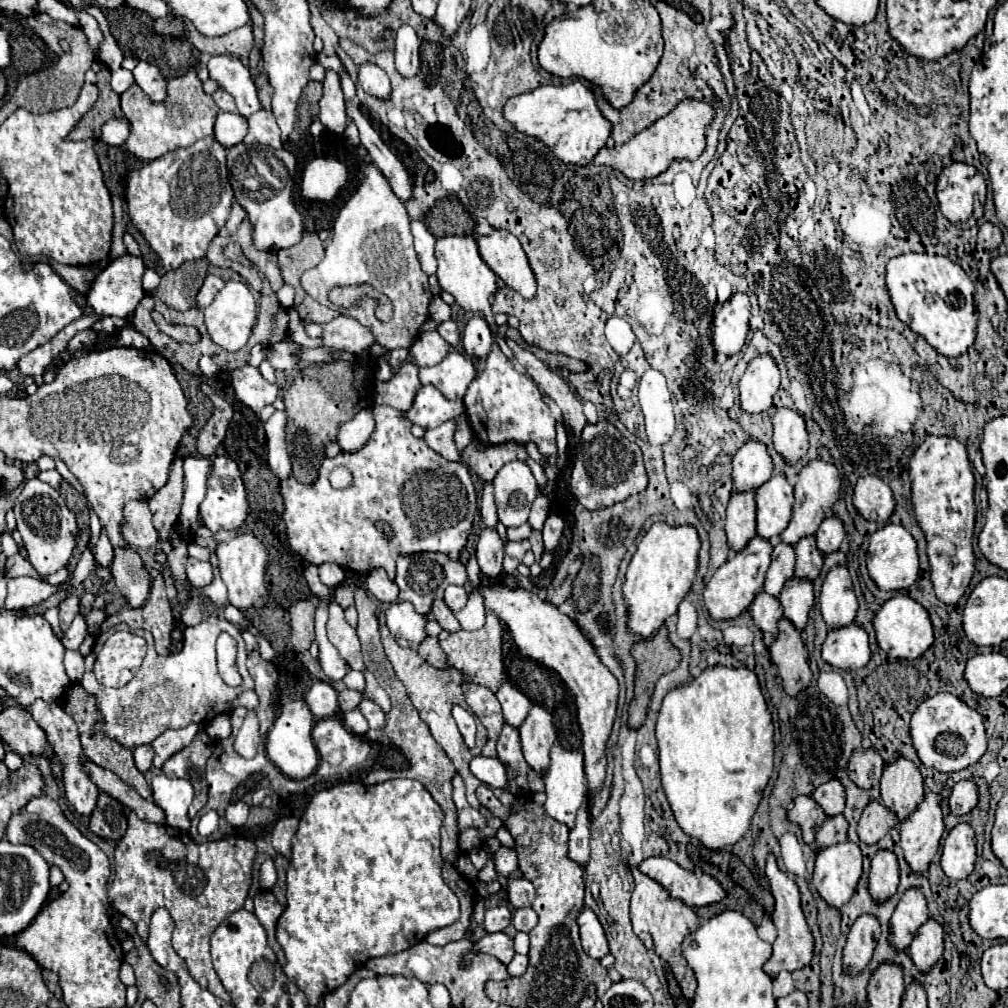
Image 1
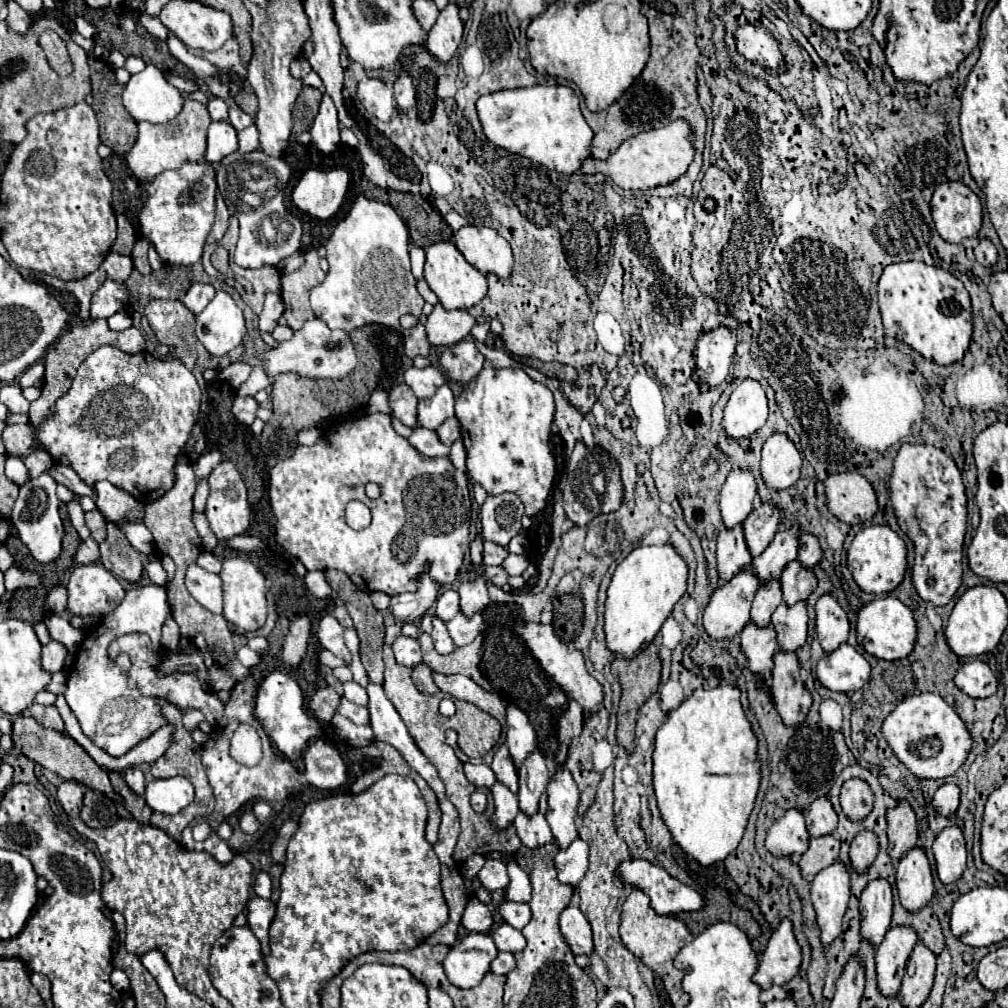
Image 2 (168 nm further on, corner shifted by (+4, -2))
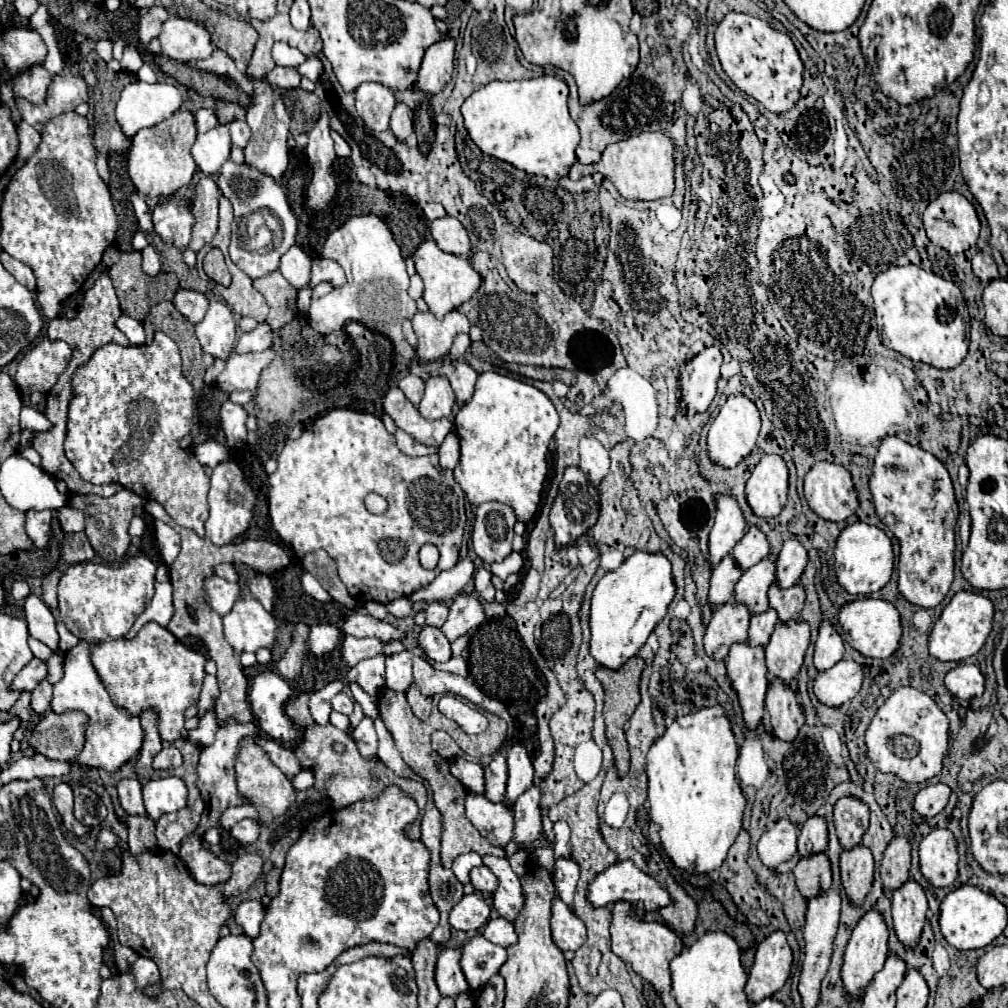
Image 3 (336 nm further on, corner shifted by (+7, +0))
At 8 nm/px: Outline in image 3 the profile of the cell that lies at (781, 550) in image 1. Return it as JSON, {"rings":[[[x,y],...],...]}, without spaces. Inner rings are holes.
{"rings":[[[768,609],[764,613],[756,613],[756,617],[750,617],[750,645],[766,645],[770,641],[770,635],[774,631],[774,625],[778,623],[776,611]]]}

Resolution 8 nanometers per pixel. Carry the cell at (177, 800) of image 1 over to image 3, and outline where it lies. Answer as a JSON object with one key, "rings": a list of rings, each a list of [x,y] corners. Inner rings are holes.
{"rings":[[[170,775],[164,779],[148,781],[142,787],[142,795],[144,795],[144,807],[148,817],[156,821],[164,813],[182,809],[188,799],[188,789],[178,775]]]}

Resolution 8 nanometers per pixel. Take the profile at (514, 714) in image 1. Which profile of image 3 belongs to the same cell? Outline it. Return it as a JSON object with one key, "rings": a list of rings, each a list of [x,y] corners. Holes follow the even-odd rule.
{"rings":[[[514,741],[508,753],[508,787],[506,787],[506,801],[512,805],[520,793],[524,793],[534,779],[532,759],[522,741]]]}

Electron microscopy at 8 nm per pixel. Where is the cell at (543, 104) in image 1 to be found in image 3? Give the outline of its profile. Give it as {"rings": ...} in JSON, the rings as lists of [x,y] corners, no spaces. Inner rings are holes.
{"rings":[[[558,77],[492,81],[464,101],[462,115],[482,153],[508,161],[526,173],[560,179],[576,163],[574,151],[580,143],[580,129],[568,111],[568,85]]]}

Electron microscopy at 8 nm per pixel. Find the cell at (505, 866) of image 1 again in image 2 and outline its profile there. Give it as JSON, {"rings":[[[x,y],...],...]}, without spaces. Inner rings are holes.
{"rings":[[[487,859],[487,863],[483,865],[483,869],[479,871],[479,881],[481,887],[485,887],[487,891],[497,891],[497,889],[507,889],[509,885],[509,875],[507,875],[507,867],[503,861],[495,861],[495,859]]]}

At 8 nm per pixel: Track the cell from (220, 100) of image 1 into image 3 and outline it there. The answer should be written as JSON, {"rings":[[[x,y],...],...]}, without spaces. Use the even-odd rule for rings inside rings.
{"rings":[[[202,107],[200,111],[196,111],[196,125],[198,125],[198,131],[200,131],[200,133],[216,127],[216,125],[218,125],[218,115],[216,115],[216,111],[214,111],[214,109],[206,109],[206,107]]]}

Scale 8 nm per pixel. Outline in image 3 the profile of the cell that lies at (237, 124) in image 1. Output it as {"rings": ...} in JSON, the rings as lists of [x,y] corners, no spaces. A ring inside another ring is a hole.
{"rings":[[[218,125],[206,133],[200,133],[194,147],[192,157],[198,169],[206,175],[216,175],[224,161],[230,159],[230,133],[226,125]]]}

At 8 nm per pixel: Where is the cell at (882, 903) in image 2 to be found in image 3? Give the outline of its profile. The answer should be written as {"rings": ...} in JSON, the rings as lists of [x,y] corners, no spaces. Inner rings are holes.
{"rings":[[[870,909],[864,913],[864,917],[858,921],[858,925],[852,931],[852,937],[846,945],[844,953],[844,965],[842,965],[842,981],[850,995],[860,995],[860,991],[872,981],[874,973],[884,967],[888,955],[888,927],[880,911]]]}

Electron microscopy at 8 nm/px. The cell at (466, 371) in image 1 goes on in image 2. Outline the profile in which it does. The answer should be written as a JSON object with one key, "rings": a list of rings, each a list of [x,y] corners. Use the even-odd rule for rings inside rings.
{"rings":[[[411,367],[405,371],[405,383],[413,389],[417,399],[429,399],[441,385],[445,385],[445,379],[437,367]]]}

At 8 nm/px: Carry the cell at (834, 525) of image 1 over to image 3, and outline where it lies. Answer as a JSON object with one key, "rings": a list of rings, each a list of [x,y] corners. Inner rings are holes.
{"rings":[[[788,539],[778,553],[778,571],[776,581],[780,587],[792,587],[798,583],[800,575],[808,565],[808,551],[798,539]]]}

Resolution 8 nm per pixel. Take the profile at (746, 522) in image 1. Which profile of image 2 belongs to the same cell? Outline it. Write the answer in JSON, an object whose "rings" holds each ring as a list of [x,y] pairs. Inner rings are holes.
{"rings":[[[735,527],[731,531],[721,529],[717,539],[717,569],[723,581],[731,581],[737,573],[743,571],[751,563],[751,555],[747,551],[747,543],[743,539],[743,527]]]}

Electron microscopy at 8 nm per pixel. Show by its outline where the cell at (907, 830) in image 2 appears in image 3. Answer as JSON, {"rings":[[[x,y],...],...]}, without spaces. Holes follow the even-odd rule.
{"rings":[[[894,835],[894,839],[888,843],[882,863],[880,863],[880,875],[884,881],[884,891],[892,893],[898,889],[910,875],[910,843],[906,837]]]}

